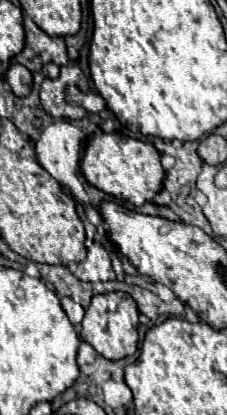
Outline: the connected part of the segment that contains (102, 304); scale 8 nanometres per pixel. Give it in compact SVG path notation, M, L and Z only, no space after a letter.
M121 291L93 295L81 323L81 339L87 341L105 359L123 359L137 351L137 305Z

